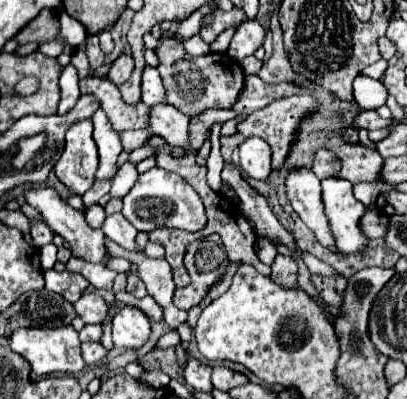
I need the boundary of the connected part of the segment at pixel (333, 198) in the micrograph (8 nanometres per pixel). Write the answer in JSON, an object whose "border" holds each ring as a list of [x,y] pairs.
{"border":[[[324,179],[322,181],[322,201],[326,215],[330,219],[336,245],[342,253],[360,253],[366,249],[368,239],[358,229],[362,213],[366,207],[354,199],[352,183],[346,179]]]}

